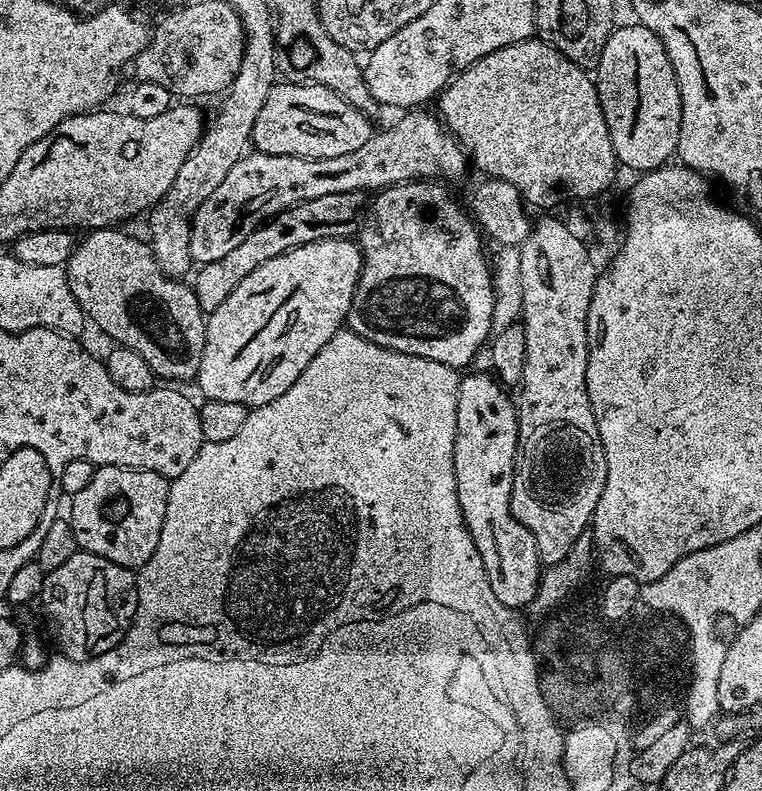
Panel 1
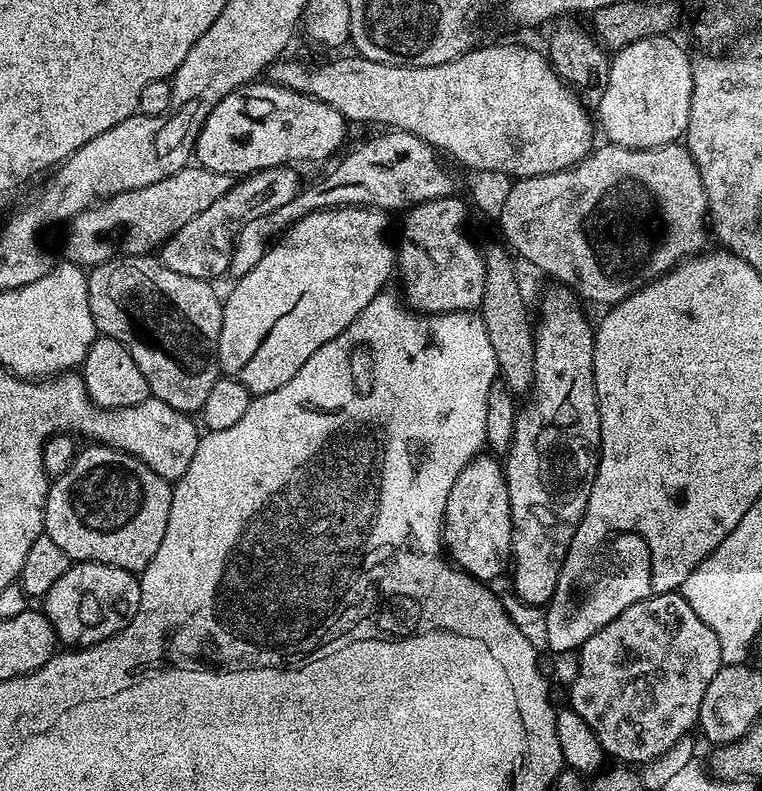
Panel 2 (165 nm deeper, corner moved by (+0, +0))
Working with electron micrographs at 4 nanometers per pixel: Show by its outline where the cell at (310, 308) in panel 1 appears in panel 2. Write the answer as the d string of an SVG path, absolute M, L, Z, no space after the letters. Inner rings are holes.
M367 206L359 208L324 208L320 212L306 214L297 224L292 225L287 232L283 233L269 247L267 254L262 258L262 262L258 262L258 266L254 266L254 270L250 270L250 274L239 277L233 283L236 285L233 286L232 293L226 296L223 301L222 334L218 342L221 373L227 379L242 382L242 386L246 386L248 392L261 396L267 392L278 390L278 386L286 386L286 382L290 382L290 378L294 378L294 374L298 374L298 370L302 370L302 366L306 366L306 362L310 362L310 354L314 354L314 350L318 350L322 346L326 346L326 342L338 338L338 334L342 334L342 330L346 330L350 326L350 322L354 322L358 318L358 314L362 314L362 310L366 310L366 306L370 306L372 299L380 292L385 291L387 284L384 283L391 276L394 276L394 269L398 264L398 252L393 242L391 244L387 240L388 216L387 211Z

